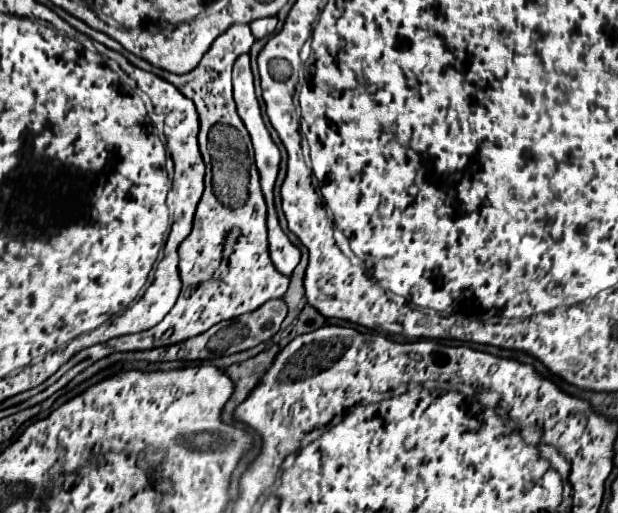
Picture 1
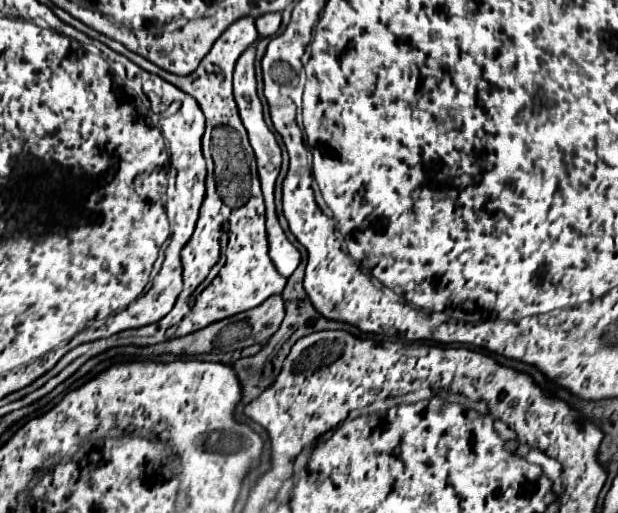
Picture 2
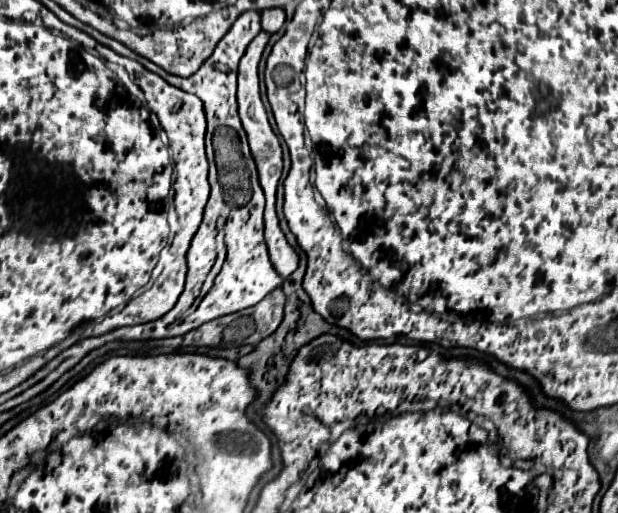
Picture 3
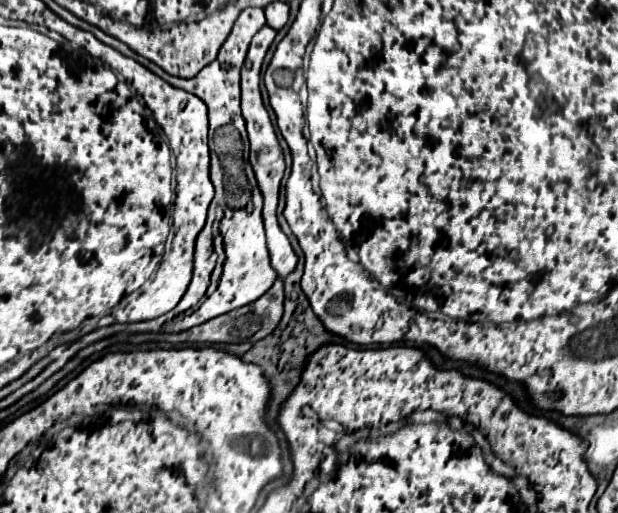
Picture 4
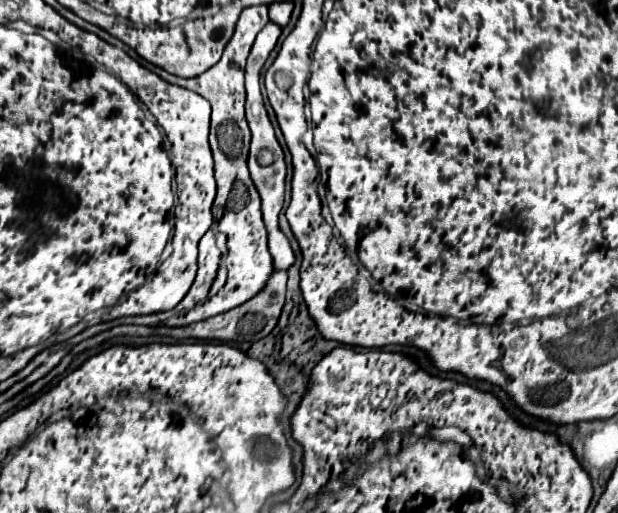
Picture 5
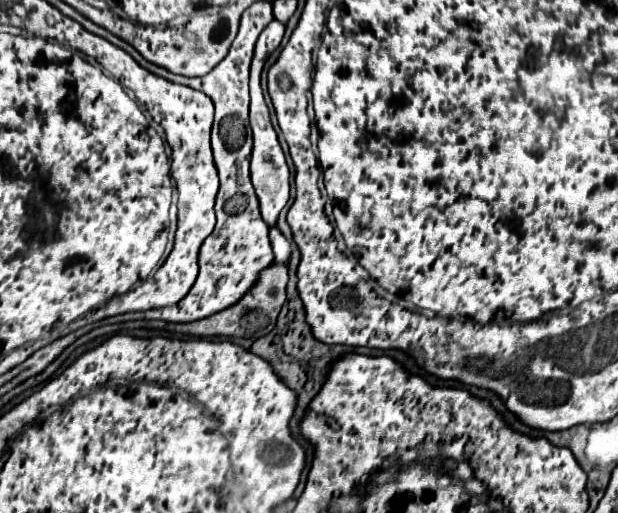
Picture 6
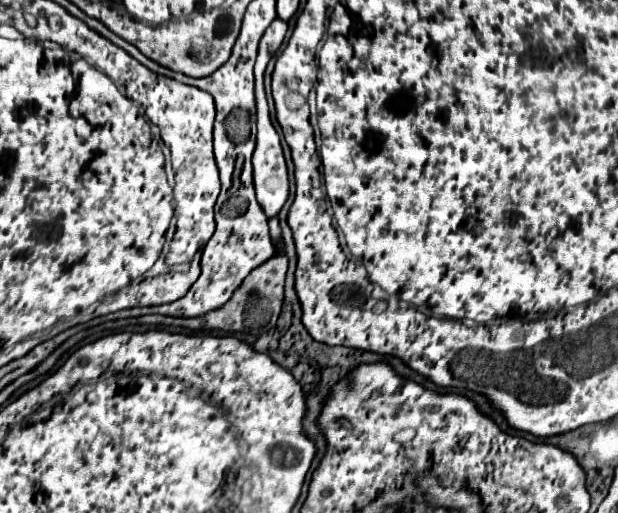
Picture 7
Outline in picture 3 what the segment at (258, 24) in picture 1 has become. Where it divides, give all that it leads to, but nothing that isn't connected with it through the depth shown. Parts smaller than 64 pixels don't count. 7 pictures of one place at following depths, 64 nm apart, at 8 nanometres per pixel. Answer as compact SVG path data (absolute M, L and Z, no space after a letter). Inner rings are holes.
M266 8L266 10L262 10L262 30L270 32L270 34L278 32L282 28L284 20L286 20L284 8Z

